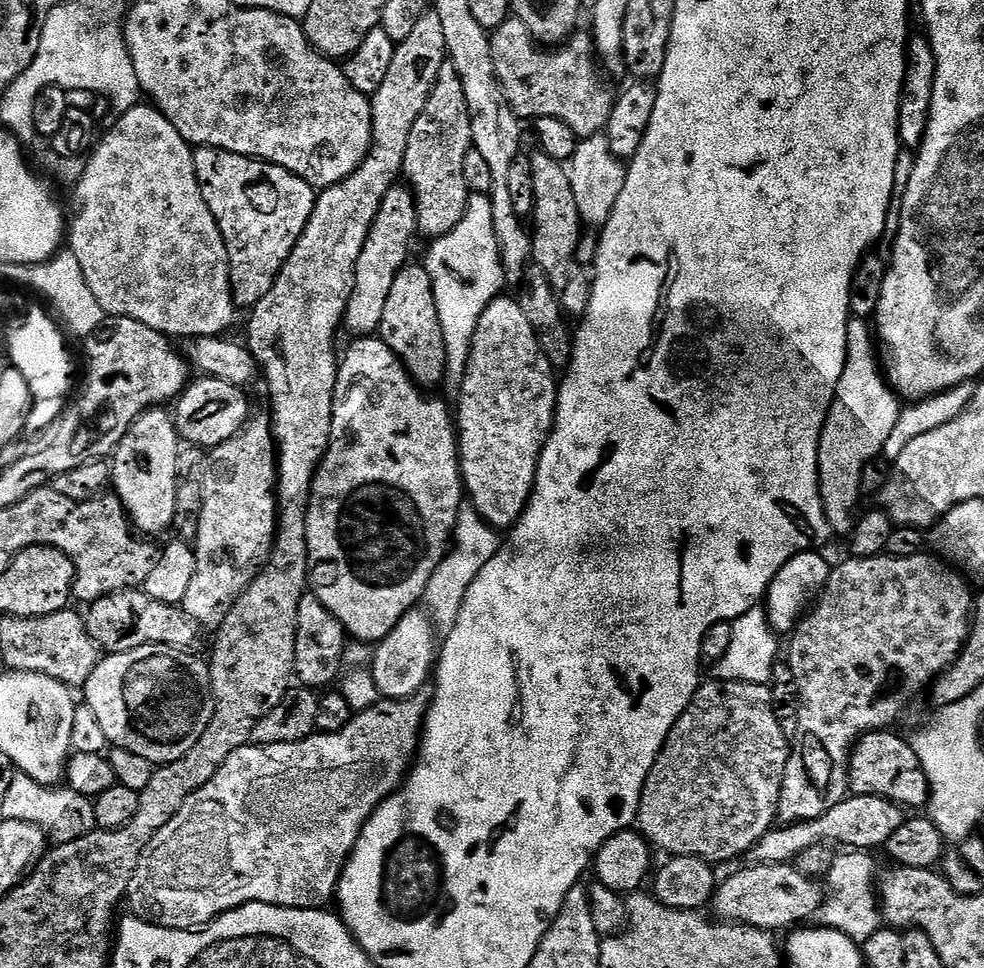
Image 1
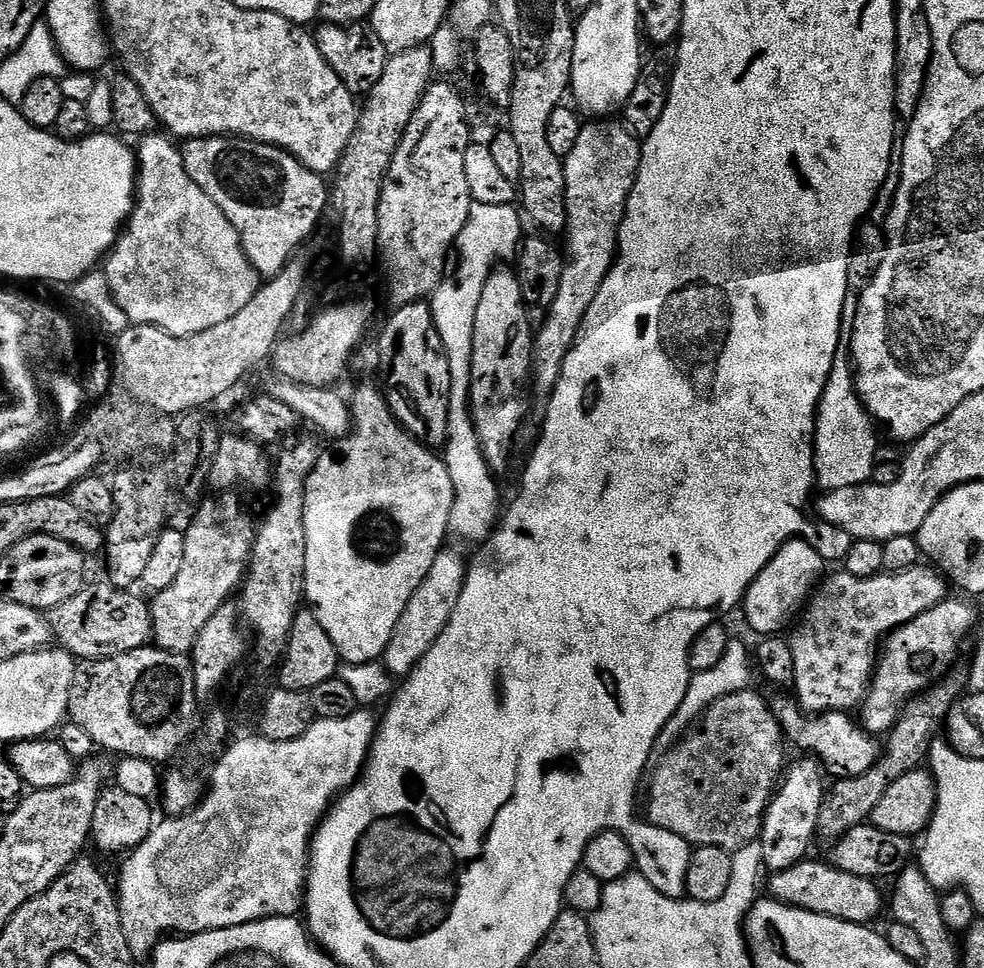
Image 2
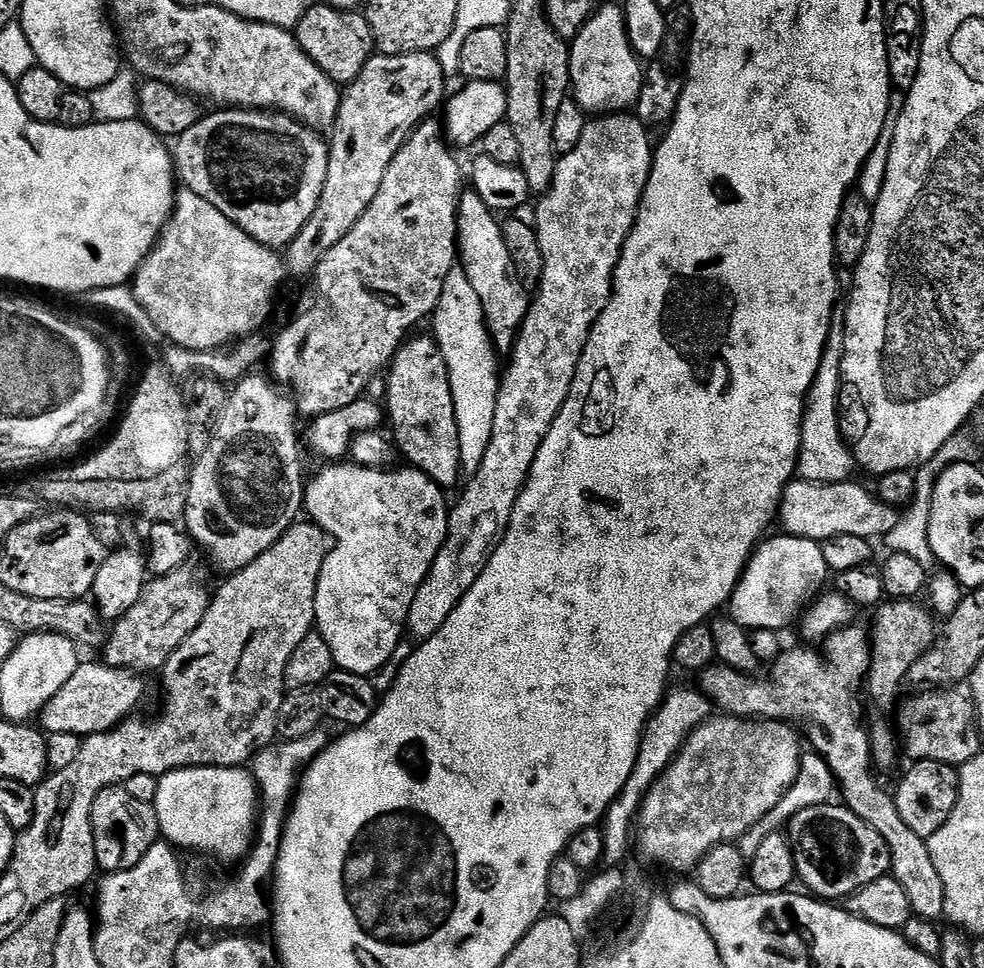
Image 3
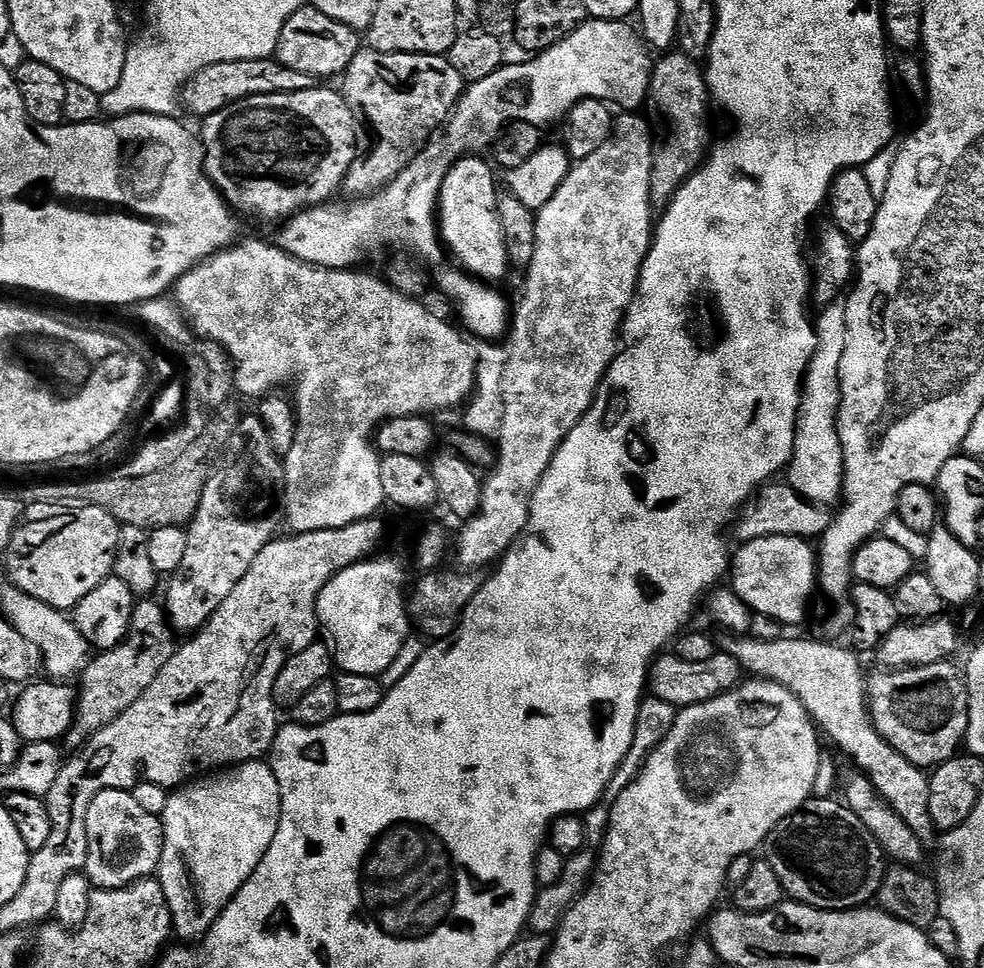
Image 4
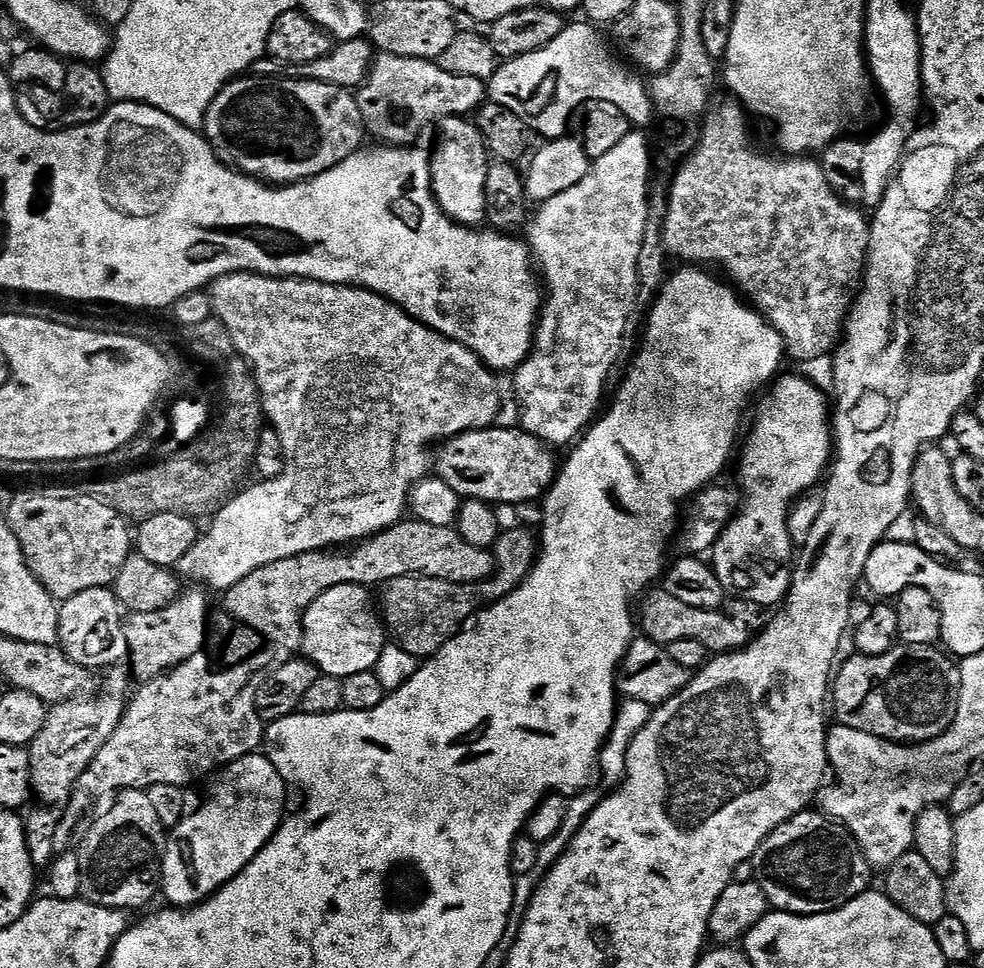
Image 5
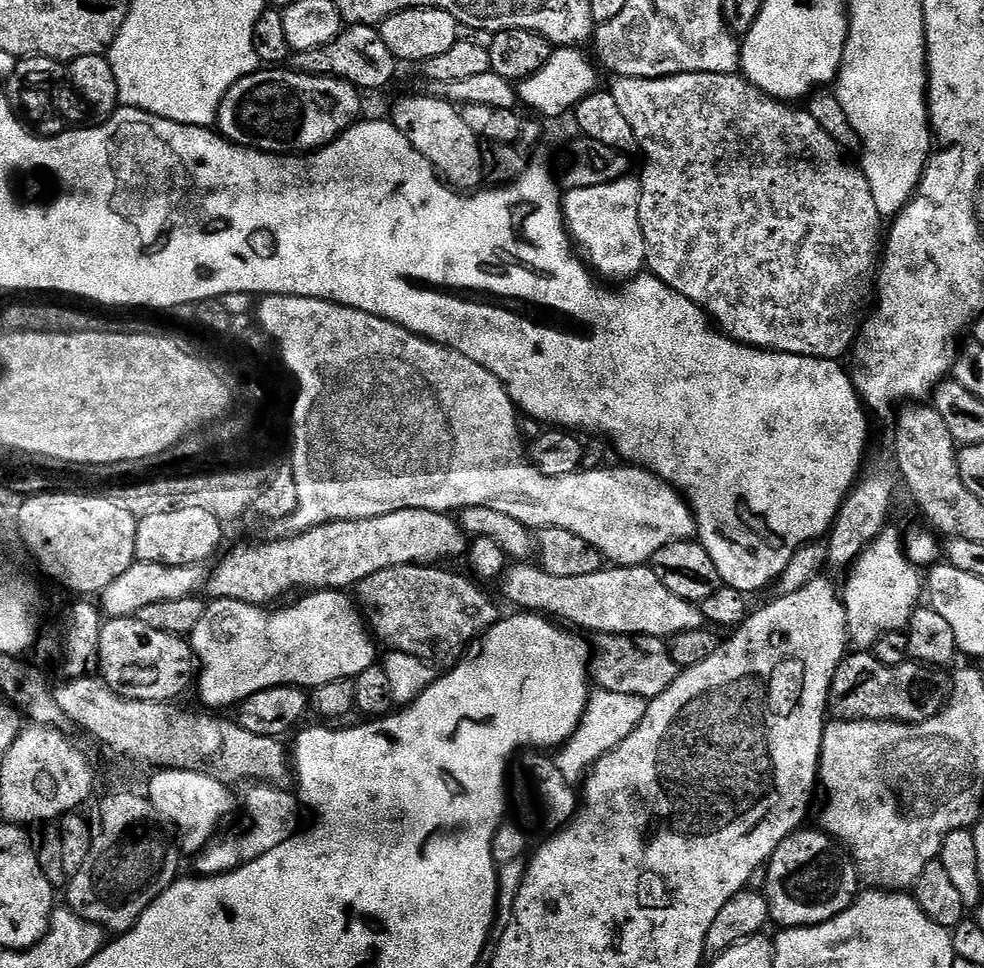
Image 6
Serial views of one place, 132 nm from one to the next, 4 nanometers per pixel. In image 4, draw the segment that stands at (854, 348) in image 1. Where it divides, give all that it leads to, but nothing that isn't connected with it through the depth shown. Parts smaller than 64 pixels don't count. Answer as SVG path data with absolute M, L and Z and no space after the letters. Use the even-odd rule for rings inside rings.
M836 299L823 305L824 312L814 320L816 348L804 373L800 394L800 413L796 416L796 437L792 459L786 469L786 482L796 493L814 504L832 506L844 490L844 455L840 445L840 362L846 338L845 301Z

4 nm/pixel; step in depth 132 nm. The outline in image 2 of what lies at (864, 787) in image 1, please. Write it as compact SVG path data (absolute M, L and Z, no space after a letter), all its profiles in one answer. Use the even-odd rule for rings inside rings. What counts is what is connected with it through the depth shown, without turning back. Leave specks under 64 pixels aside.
M789 700L776 702L774 706L787 741L806 751L803 753L814 755L829 777L837 780L864 776L876 765L881 757L881 745L849 713L830 711L812 717L795 701Z

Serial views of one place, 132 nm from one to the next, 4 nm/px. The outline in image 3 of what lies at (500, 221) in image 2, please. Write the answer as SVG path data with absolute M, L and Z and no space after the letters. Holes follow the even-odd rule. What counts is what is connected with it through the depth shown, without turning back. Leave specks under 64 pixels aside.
M454 267L450 274L446 274L442 298L438 298L436 311L430 317L431 324L430 332L446 362L446 370L450 374L450 390L454 394L454 414L458 418L458 450L462 450L460 470L465 477L471 478L478 466L482 466L482 458L486 458L486 446L490 446L490 438L494 434L494 410L498 406L502 364L496 361L498 353L488 333L482 301L478 299L474 286L470 286L470 278L466 278L463 267Z

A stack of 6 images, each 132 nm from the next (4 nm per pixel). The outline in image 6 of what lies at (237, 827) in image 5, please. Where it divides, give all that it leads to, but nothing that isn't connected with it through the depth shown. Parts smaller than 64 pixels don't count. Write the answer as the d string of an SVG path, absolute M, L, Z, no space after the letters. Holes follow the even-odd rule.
M263 782L251 783L244 790L244 796L242 792L242 810L244 808L250 820L250 828L238 834L228 834L224 837L221 835L213 839L203 852L197 853L195 860L199 875L220 875L224 872L231 872L233 869L253 861L254 858L274 850L275 847L288 841L299 831L300 803L291 791Z

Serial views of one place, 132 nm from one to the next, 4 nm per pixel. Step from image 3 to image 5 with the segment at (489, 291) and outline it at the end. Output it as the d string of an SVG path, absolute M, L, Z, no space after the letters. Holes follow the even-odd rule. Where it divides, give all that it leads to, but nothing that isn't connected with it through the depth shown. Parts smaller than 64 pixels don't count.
M448 116L442 121L444 133L436 144L436 156L431 157L432 195L440 208L455 222L465 226L480 226L488 214L488 169L490 153L482 134L471 119Z

